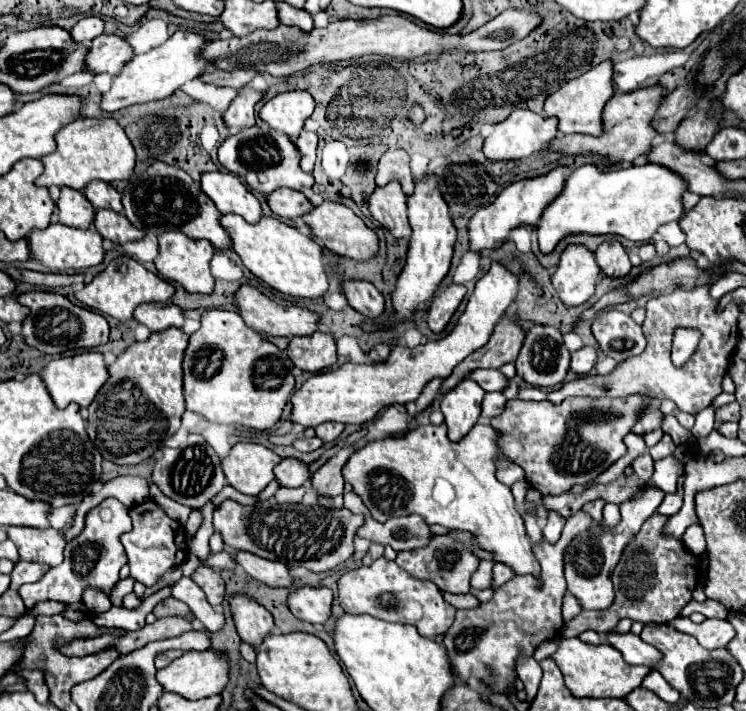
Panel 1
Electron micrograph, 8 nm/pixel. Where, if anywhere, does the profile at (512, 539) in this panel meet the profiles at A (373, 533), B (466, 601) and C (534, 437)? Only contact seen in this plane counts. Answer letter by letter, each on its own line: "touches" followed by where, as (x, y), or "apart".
A: touches (400, 516)
B: apart
C: touches (497, 437)

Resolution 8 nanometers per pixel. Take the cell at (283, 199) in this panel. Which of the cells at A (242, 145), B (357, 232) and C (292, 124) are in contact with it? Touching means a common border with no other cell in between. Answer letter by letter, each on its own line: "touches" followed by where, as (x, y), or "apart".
A: touches (285, 188)
B: touches (307, 211)
C: apart

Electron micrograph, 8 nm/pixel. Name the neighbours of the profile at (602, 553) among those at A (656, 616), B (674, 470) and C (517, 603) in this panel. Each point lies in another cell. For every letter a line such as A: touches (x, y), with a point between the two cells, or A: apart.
A: touches (628, 542)
B: touches (661, 489)
C: touches (564, 552)

